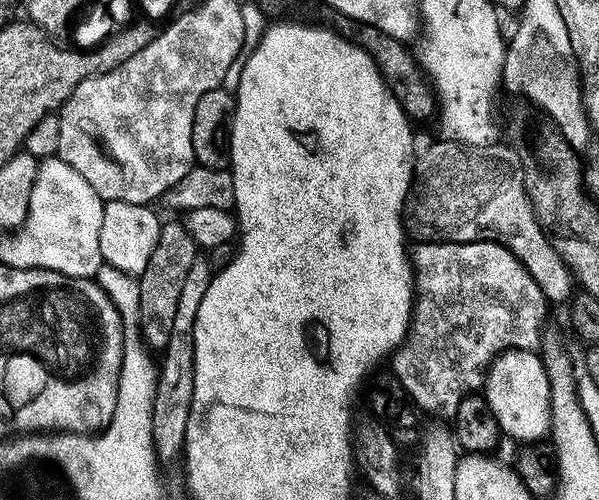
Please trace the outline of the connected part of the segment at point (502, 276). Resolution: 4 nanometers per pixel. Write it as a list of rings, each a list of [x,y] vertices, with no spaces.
[[[421,241],[413,244],[410,249],[410,260],[414,274],[414,300],[412,303],[412,319],[408,322],[408,333],[404,336],[404,341],[399,349],[390,358],[390,369],[396,373],[401,380],[402,387],[408,393],[408,400],[417,410],[425,409],[430,415],[455,414],[458,403],[463,397],[470,393],[480,393],[484,388],[484,380],[488,377],[488,369],[492,365],[492,360],[503,353],[506,349],[531,349],[539,350],[542,345],[540,332],[544,329],[544,312],[550,308],[546,300],[542,287],[534,283],[530,271],[516,256],[504,245],[496,241]]]

